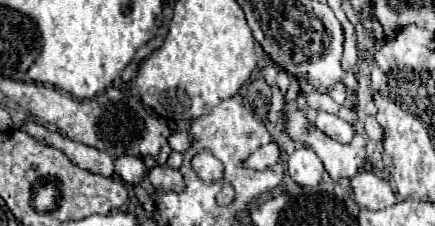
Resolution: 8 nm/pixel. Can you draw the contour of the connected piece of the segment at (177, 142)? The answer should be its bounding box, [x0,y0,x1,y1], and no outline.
[167,133,191,151]

